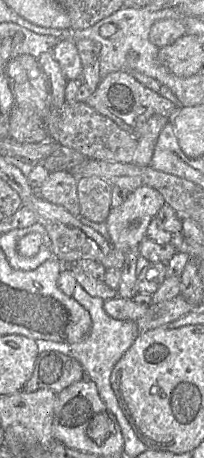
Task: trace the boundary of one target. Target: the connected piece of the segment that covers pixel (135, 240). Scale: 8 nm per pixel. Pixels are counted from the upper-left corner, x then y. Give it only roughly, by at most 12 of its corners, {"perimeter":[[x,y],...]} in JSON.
{"perimeter":[[140,186],[110,210],[112,247],[139,246],[165,205],[160,192]]}

